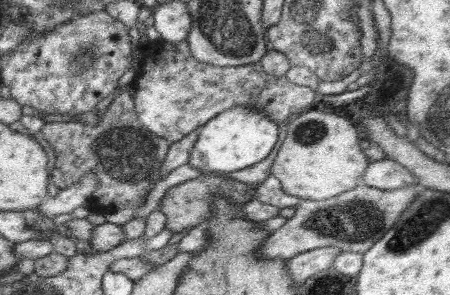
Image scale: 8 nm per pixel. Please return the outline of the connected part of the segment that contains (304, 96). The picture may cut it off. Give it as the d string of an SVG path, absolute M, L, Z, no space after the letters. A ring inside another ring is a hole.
M160 39L157 44L143 48L139 72L133 81L138 120L168 143L183 140L216 114L234 106L260 107L272 122L280 124L313 108L320 98L318 91L294 84L285 75L266 73L259 63L222 67L200 62L191 55L187 41L170 43Z

